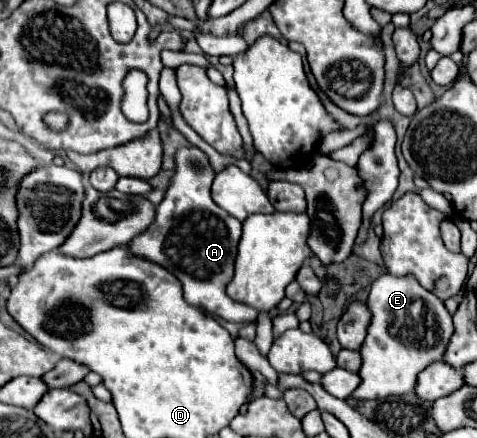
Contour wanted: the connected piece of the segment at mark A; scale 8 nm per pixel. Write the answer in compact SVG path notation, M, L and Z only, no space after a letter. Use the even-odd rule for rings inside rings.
M195 146L179 148L175 152L175 174L169 180L163 202L155 208L155 220L147 232L141 232L131 240L129 250L135 252L135 256L153 260L173 272L181 280L185 300L189 304L201 306L227 322L249 324L257 320L257 312L241 302L231 300L225 294L227 280L233 278L237 244L241 238L241 222L223 212L211 200L213 178L215 172L205 152ZM193 162L199 162L201 170L195 170Z

